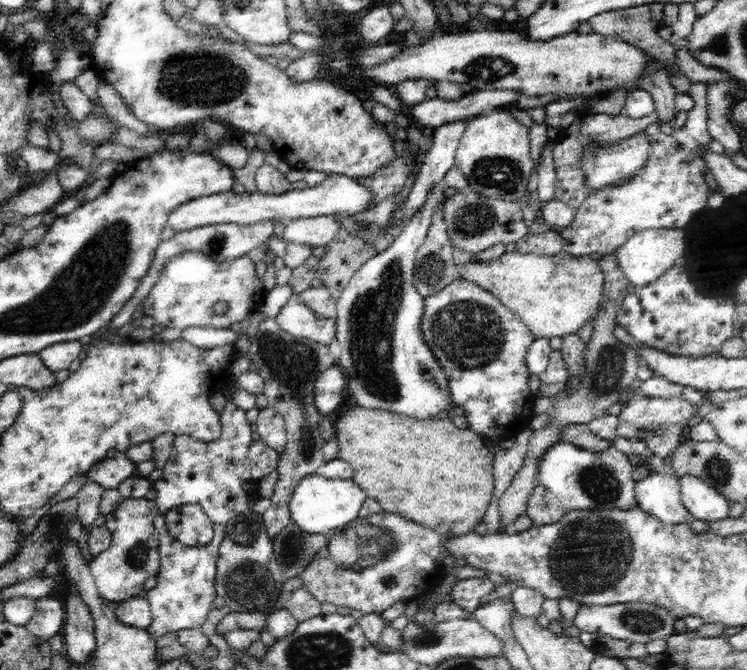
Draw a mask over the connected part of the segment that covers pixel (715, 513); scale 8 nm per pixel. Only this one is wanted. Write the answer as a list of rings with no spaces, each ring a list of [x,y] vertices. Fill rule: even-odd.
[[[692,475],[681,476],[679,491],[682,504],[694,519],[710,522],[729,517],[731,501],[704,480]]]

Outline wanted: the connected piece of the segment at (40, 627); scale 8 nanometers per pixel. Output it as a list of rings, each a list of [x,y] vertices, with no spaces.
[[[44,596],[37,600],[36,613],[25,628],[34,636],[48,640],[56,634],[62,634],[64,624],[64,602],[53,596]]]

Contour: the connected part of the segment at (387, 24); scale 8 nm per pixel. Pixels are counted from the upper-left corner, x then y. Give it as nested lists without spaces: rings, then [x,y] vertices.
[[[390,2],[373,5],[361,18],[360,34],[362,34],[362,40],[368,46],[374,45],[375,42],[388,35],[395,23],[390,13],[389,4]]]

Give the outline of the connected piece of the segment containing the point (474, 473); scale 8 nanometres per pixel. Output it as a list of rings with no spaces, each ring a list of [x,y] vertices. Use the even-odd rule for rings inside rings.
[[[348,408],[338,420],[336,420],[335,439],[338,443],[338,459],[345,460],[350,463],[354,469],[353,481],[364,489],[368,498],[376,499],[380,503],[382,511],[388,514],[398,514],[401,518],[412,520],[424,527],[431,528],[438,532],[443,539],[452,539],[453,537],[465,536],[475,530],[476,526],[482,522],[484,512],[490,504],[492,491],[494,490],[494,467],[493,455],[486,442],[477,434],[474,434],[469,429],[457,428],[452,423],[452,418],[430,420],[430,422],[421,422],[418,420],[404,420],[404,416],[396,416],[396,412],[364,412],[364,408]]]

